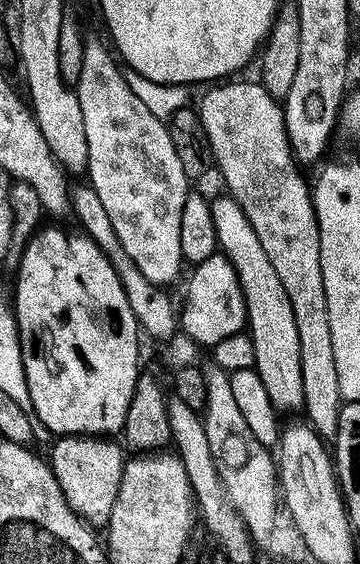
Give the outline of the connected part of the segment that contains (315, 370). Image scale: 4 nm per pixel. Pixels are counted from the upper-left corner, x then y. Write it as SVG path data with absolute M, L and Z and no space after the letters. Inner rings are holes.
M228 80L223 84L213 85L200 98L200 106L198 105L199 119L205 134L208 137L208 146L211 150L211 157L214 159L214 166L220 169L220 174L224 177L224 182L228 185L227 193L231 195L242 208L246 218L250 222L250 226L254 228L254 233L258 236L258 241L262 243L262 249L265 250L270 258L271 264L278 272L278 277L282 280L283 287L286 288L287 295L290 296L291 307L294 308L294 318L297 320L299 345L301 348L301 364L302 364L302 390L304 392L303 411L308 412L307 421L313 430L325 440L335 439L336 429L340 423L340 408L342 399L340 397L340 389L338 388L338 368L334 365L334 343L330 337L330 308L326 308L326 284L322 284L322 252L320 251L320 225L316 219L316 206L312 202L312 191L310 182L304 179L301 167L296 161L296 157L292 152L291 142L287 136L287 128L284 123L284 107L277 99L272 98L270 92L261 85L259 81L254 82L236 82L240 80Z

